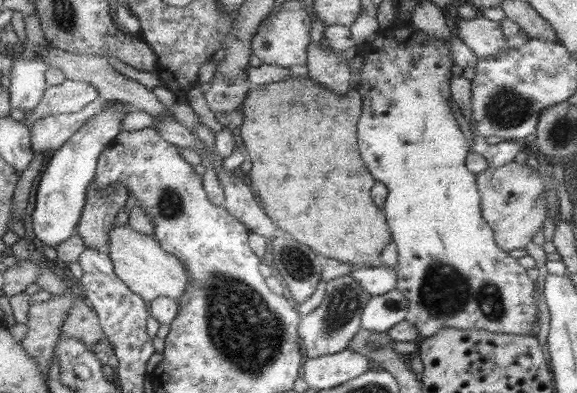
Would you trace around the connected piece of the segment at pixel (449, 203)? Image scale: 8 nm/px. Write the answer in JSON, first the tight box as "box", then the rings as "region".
{"box":[355,21,538,338],"region":[[[412,21],[402,22],[396,28],[390,31],[387,30],[383,37],[377,35],[374,40],[364,42],[358,47],[357,54],[364,61],[355,87],[364,97],[364,112],[361,114],[358,125],[360,152],[373,177],[376,178],[377,182],[385,183],[389,191],[384,212],[398,252],[398,288],[410,301],[410,310],[405,321],[413,323],[419,329],[423,338],[434,336],[441,329],[483,329],[493,333],[531,335],[533,323],[538,318],[536,283],[529,279],[525,266],[519,265],[517,259],[509,257],[507,252],[500,249],[500,246],[497,245],[496,233],[493,231],[493,227],[485,222],[482,211],[482,198],[478,187],[478,176],[468,168],[467,164],[472,145],[469,145],[469,141],[467,141],[465,133],[461,131],[461,125],[459,125],[453,109],[451,109],[452,82],[456,80],[453,76],[455,59],[451,57],[451,49],[447,47],[447,40],[430,36],[426,31],[419,29]]]}

